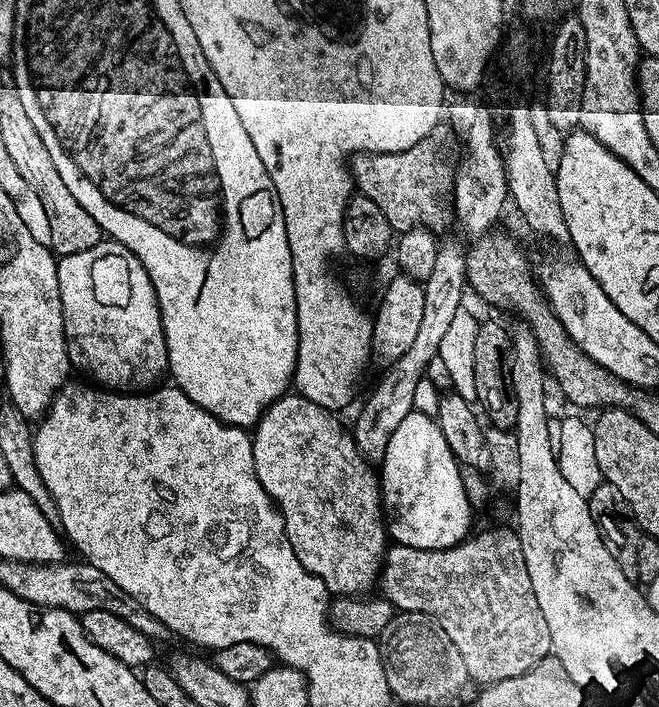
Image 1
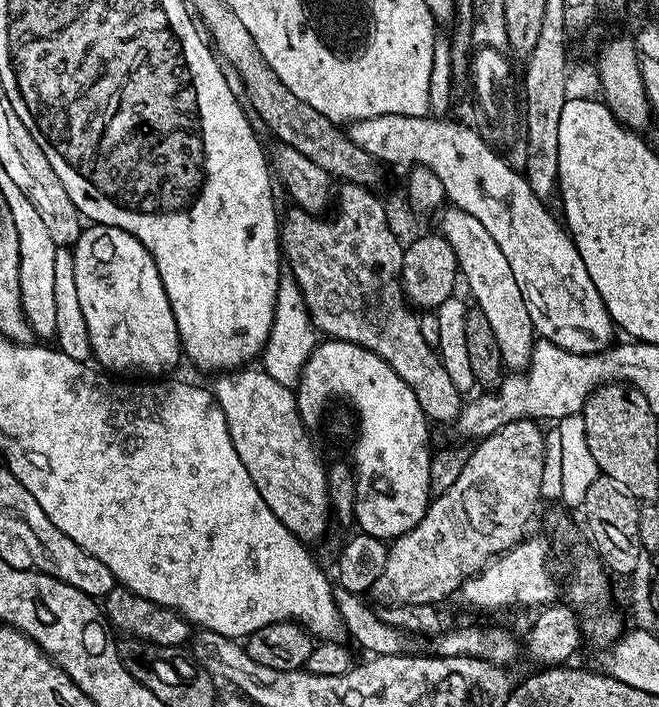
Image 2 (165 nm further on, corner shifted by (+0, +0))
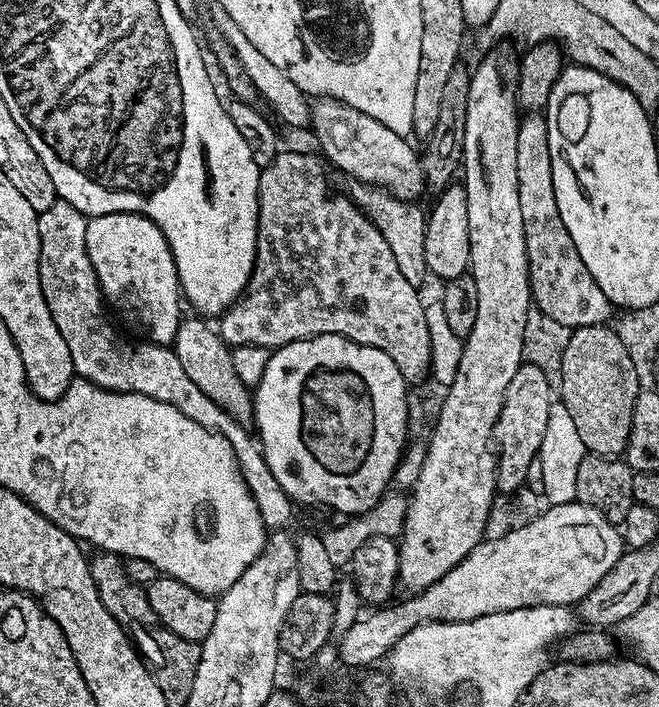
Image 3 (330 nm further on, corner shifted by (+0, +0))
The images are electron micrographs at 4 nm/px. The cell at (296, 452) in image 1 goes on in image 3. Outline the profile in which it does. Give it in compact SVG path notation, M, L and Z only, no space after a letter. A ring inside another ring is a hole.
M192 314L189 320L188 317L181 319L174 341L176 357L178 362L182 362L182 370L186 370L186 375L198 385L198 390L202 390L202 394L206 394L214 403L222 406L222 410L226 410L230 418L247 425L254 416L253 393L249 385L243 384L234 374L234 362L229 345L224 343L219 331L208 324L211 323L207 319L196 314Z

